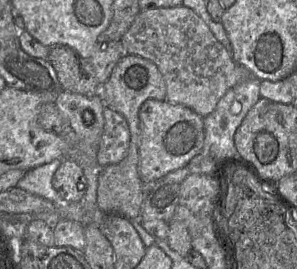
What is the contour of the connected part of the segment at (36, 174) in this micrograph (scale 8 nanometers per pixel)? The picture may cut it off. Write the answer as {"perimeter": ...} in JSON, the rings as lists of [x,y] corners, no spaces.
{"perimeter":[[[56,158],[50,163],[40,165],[26,173],[17,182],[17,187],[52,202],[66,202],[52,184],[53,176],[64,158]]]}

